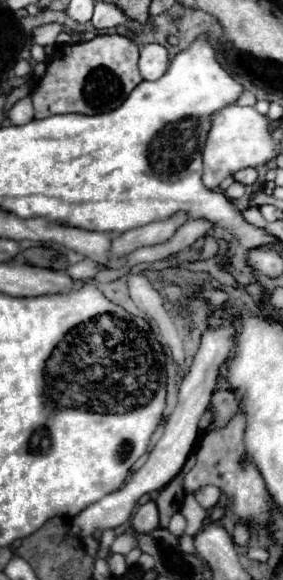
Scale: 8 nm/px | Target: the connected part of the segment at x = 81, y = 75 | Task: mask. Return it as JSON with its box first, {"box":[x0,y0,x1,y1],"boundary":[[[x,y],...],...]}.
{"box":[29,35,143,119],"boundary":[[[97,35],[91,41],[55,45],[47,61],[45,75],[37,89],[29,95],[35,107],[35,119],[59,113],[97,115],[117,109],[129,93],[143,81],[139,67],[139,47],[123,35]]]}

